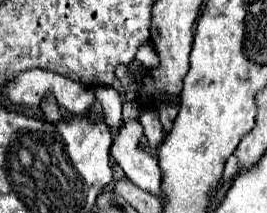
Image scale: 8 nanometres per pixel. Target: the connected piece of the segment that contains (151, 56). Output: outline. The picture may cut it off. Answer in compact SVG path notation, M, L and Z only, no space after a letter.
M147 43L139 47L139 51L137 51L137 59L143 61L147 69L155 69L155 67L159 65L159 57L157 57L157 53L153 53L151 47L149 47Z

